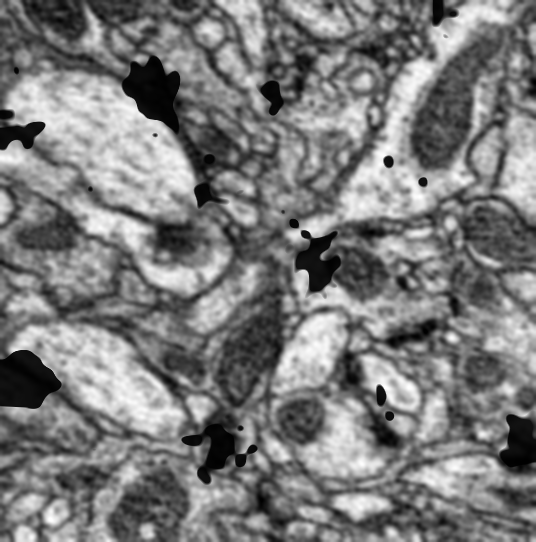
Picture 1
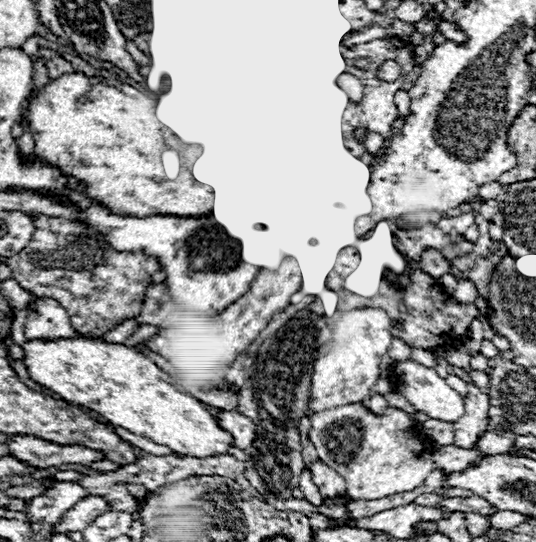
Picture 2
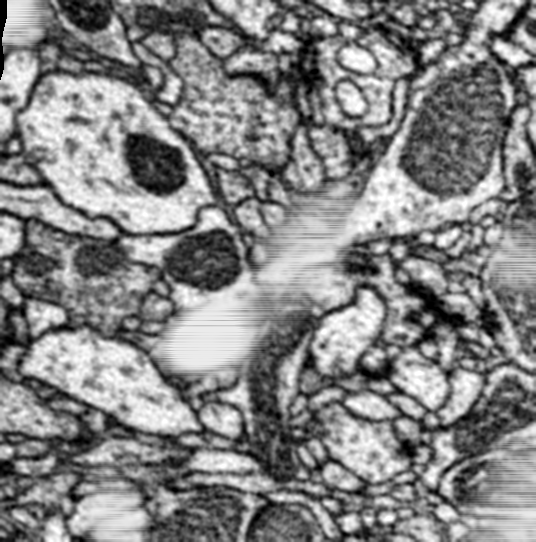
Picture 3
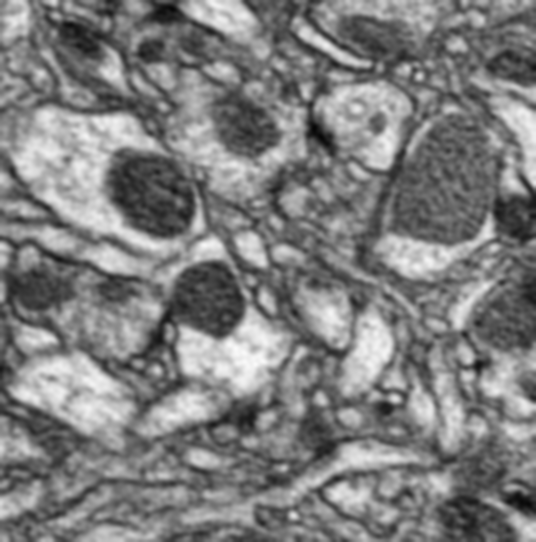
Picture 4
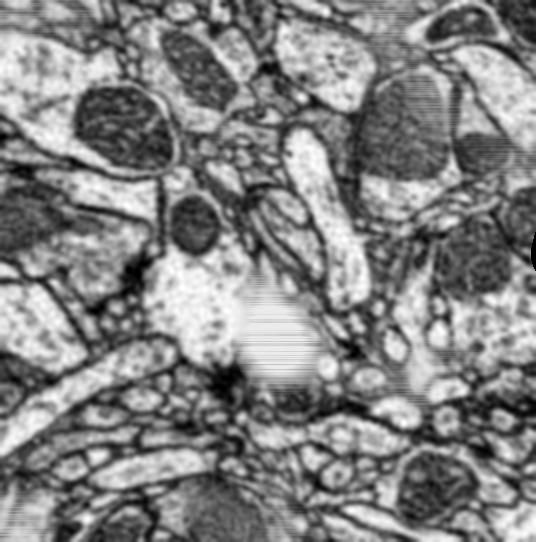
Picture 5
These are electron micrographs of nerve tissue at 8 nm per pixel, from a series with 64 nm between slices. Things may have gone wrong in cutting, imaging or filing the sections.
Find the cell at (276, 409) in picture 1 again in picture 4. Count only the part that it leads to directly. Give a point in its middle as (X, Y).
(354, 497)

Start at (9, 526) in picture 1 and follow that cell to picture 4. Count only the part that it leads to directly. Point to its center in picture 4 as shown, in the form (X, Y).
(100, 538)

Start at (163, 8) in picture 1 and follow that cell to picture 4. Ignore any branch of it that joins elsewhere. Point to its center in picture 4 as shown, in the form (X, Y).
(166, 36)

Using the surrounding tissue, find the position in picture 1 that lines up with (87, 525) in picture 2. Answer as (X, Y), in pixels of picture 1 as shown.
(44, 505)

